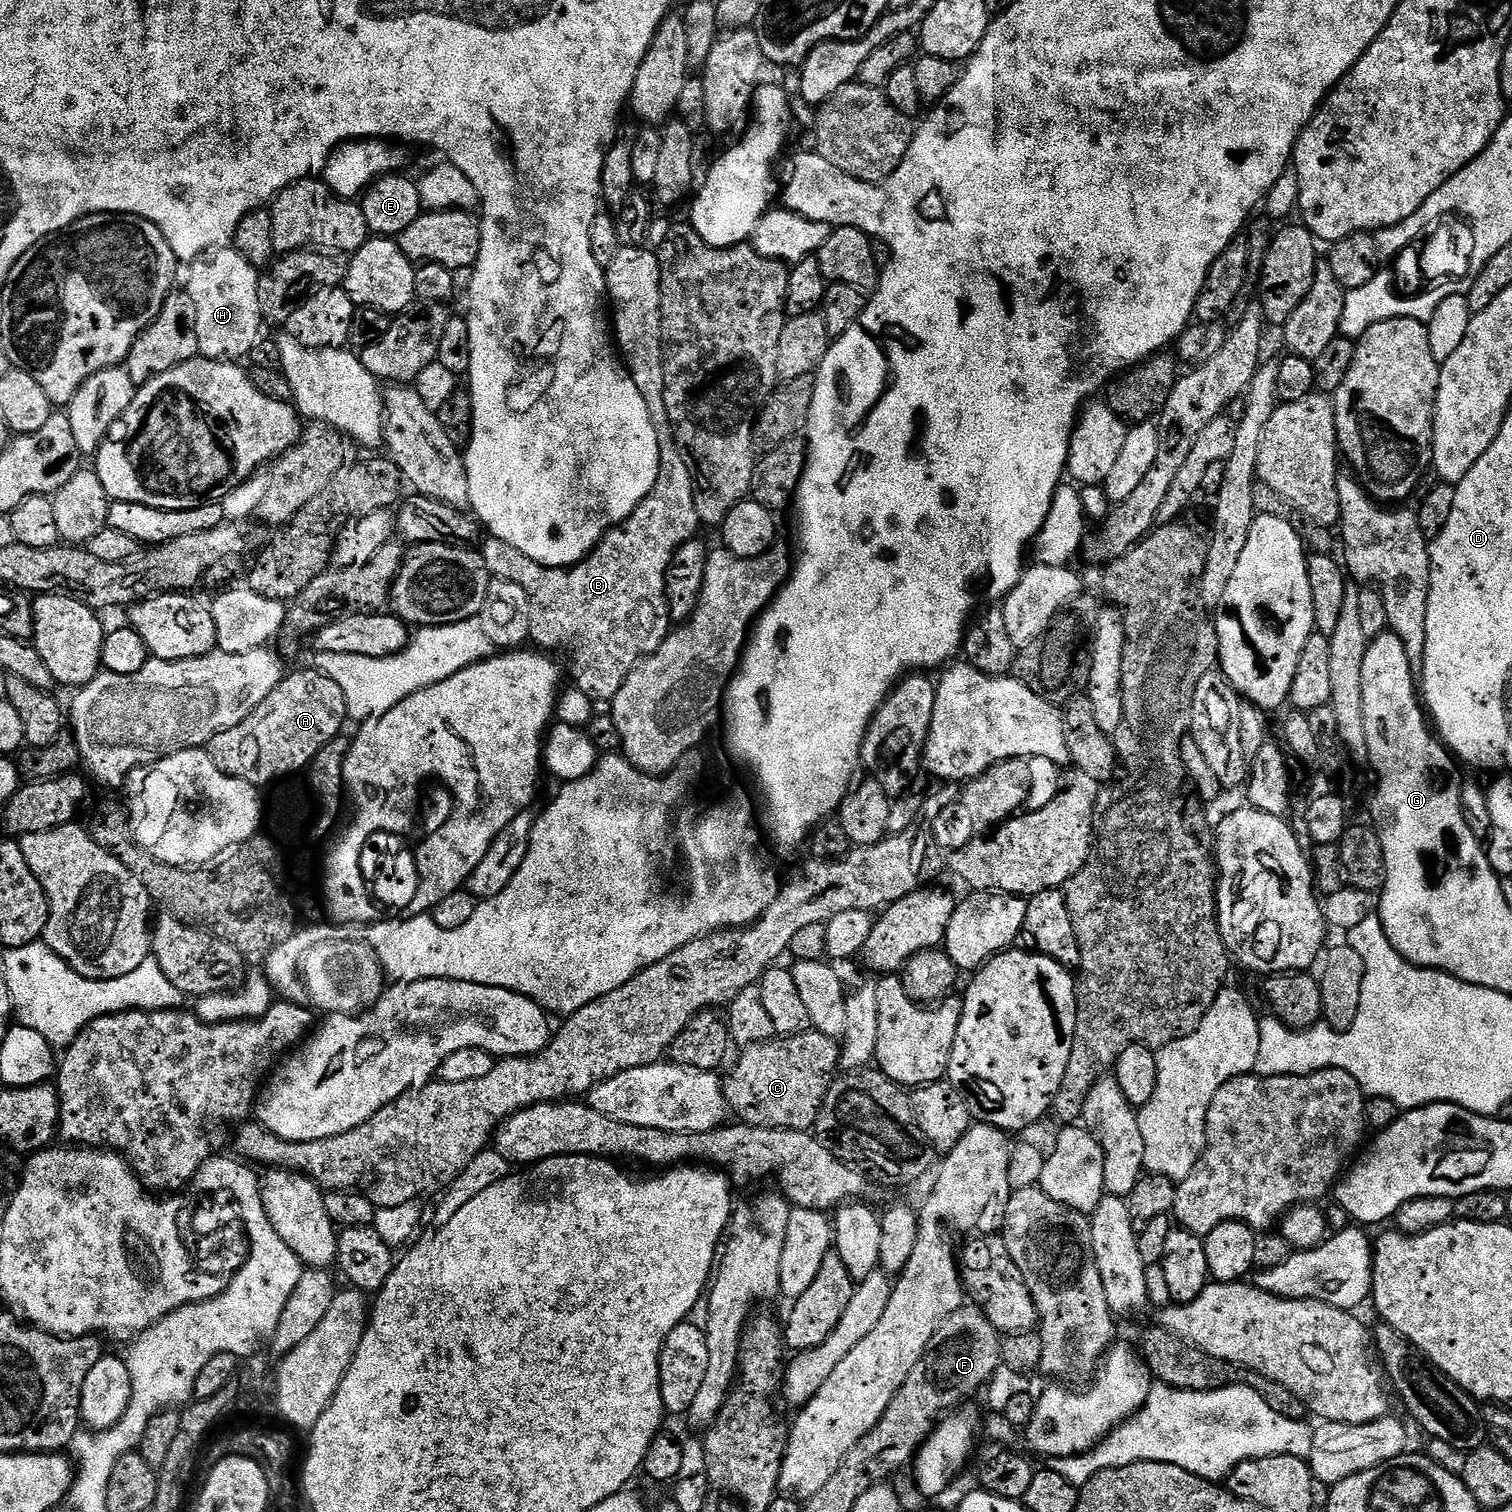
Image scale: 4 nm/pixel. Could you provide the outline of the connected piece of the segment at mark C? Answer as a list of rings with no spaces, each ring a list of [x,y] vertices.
[[[805,1030],[793,1036],[771,1038],[763,1043],[749,1043],[736,1065],[722,1080],[724,1101],[737,1121],[753,1124],[755,1128],[793,1128],[795,1132],[808,1132],[815,1125],[818,1098],[823,1097],[829,1083],[828,1047],[834,1040],[817,1030]]]

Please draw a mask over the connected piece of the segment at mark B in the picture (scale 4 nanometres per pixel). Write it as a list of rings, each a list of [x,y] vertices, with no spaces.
[[[664,438],[660,442],[660,473],[652,493],[616,527],[608,529],[599,543],[576,564],[568,568],[551,568],[526,558],[526,554],[514,550],[514,546],[495,538],[485,539],[479,545],[478,556],[483,567],[485,564],[495,579],[509,580],[522,586],[528,599],[528,634],[531,643],[536,643],[533,645],[540,650],[561,648],[568,655],[571,687],[582,690],[589,701],[606,702],[618,691],[629,669],[649,653],[656,652],[668,636],[670,620],[666,615],[668,601],[664,598],[664,571],[673,552],[685,540],[697,535],[696,528],[698,521],[692,474],[684,465],[675,444],[671,439]]]

